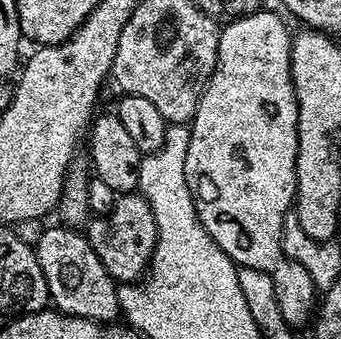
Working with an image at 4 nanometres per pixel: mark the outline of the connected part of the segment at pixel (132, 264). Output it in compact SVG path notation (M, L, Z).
M139 193L121 195L108 215L93 218L87 224L88 244L98 253L104 268L117 284L135 283L144 278L156 248L156 222L150 205Z

